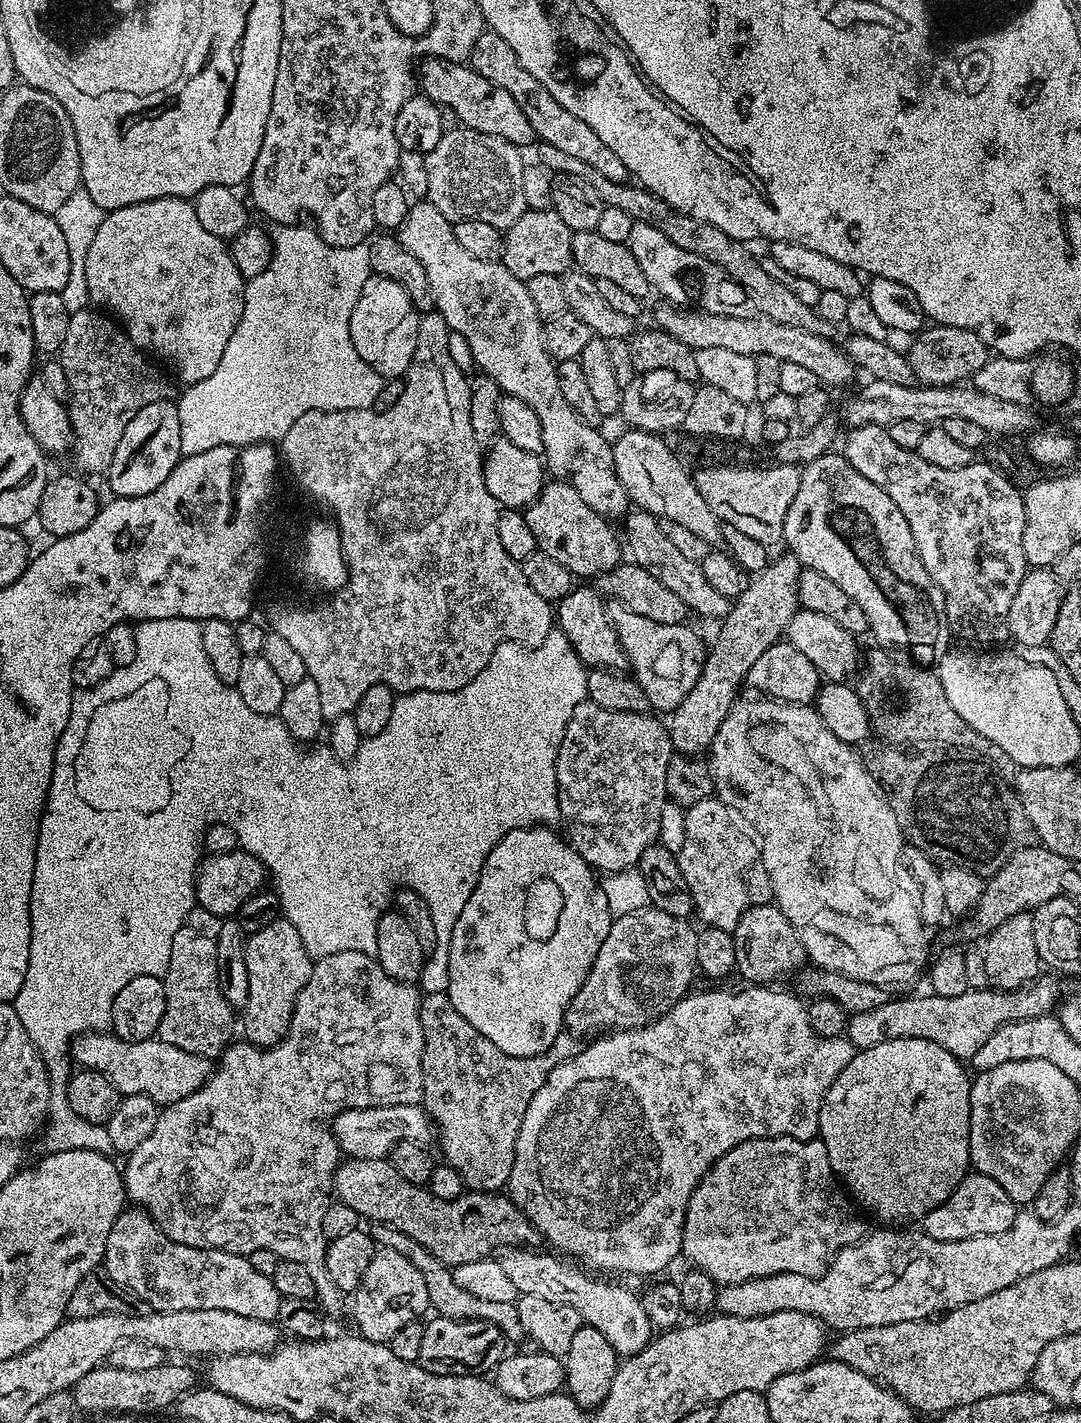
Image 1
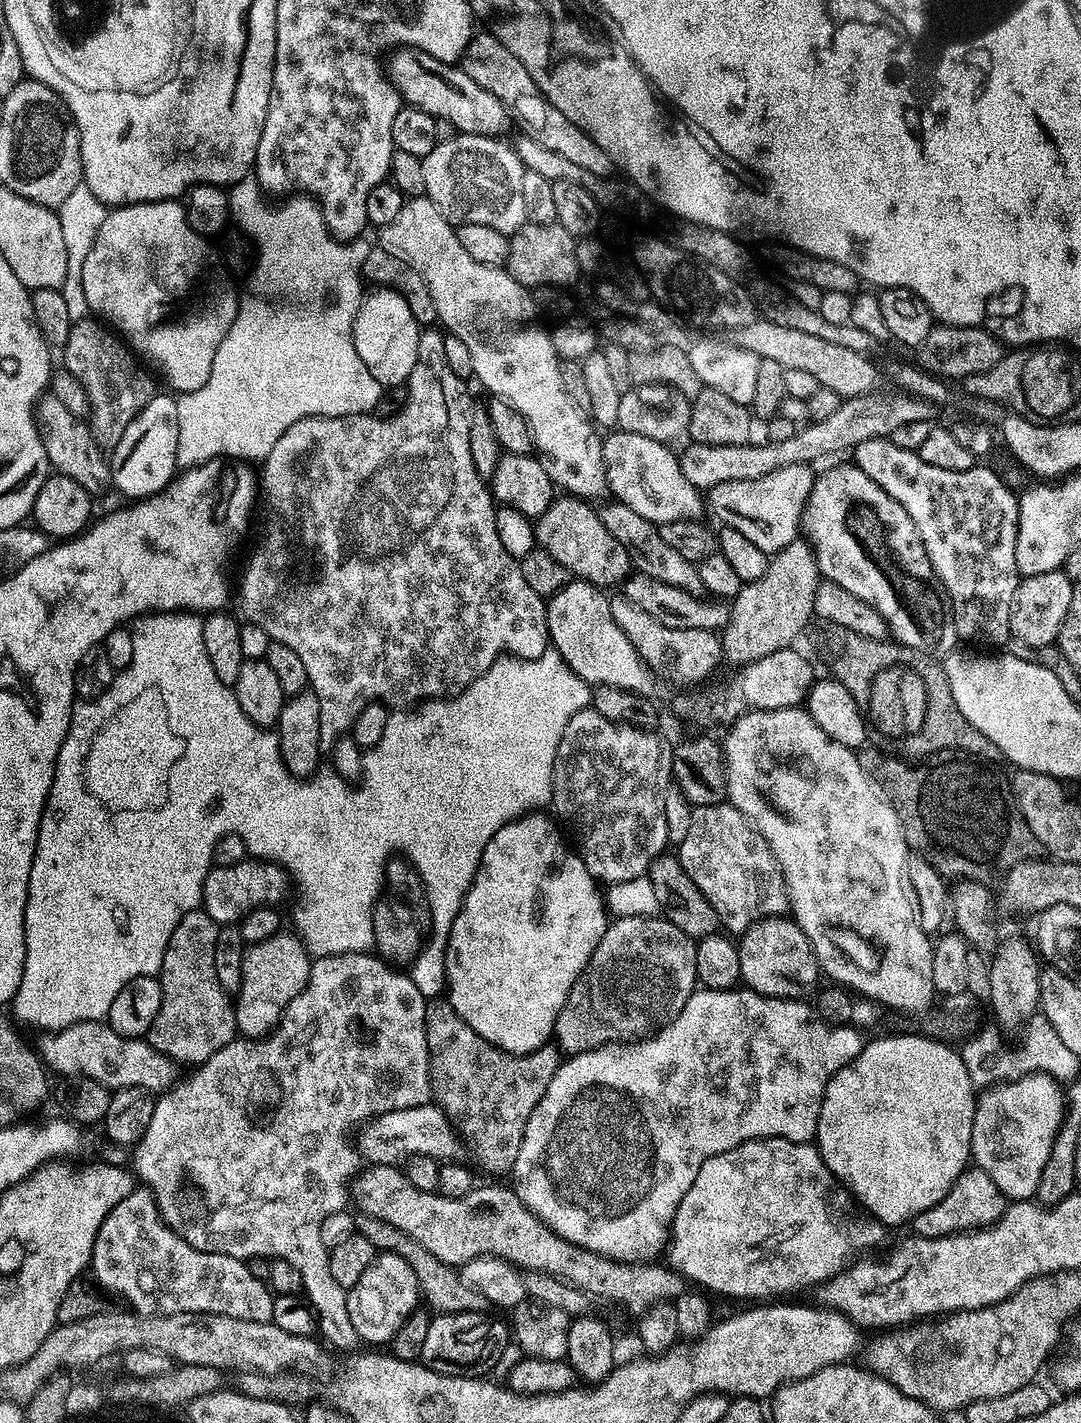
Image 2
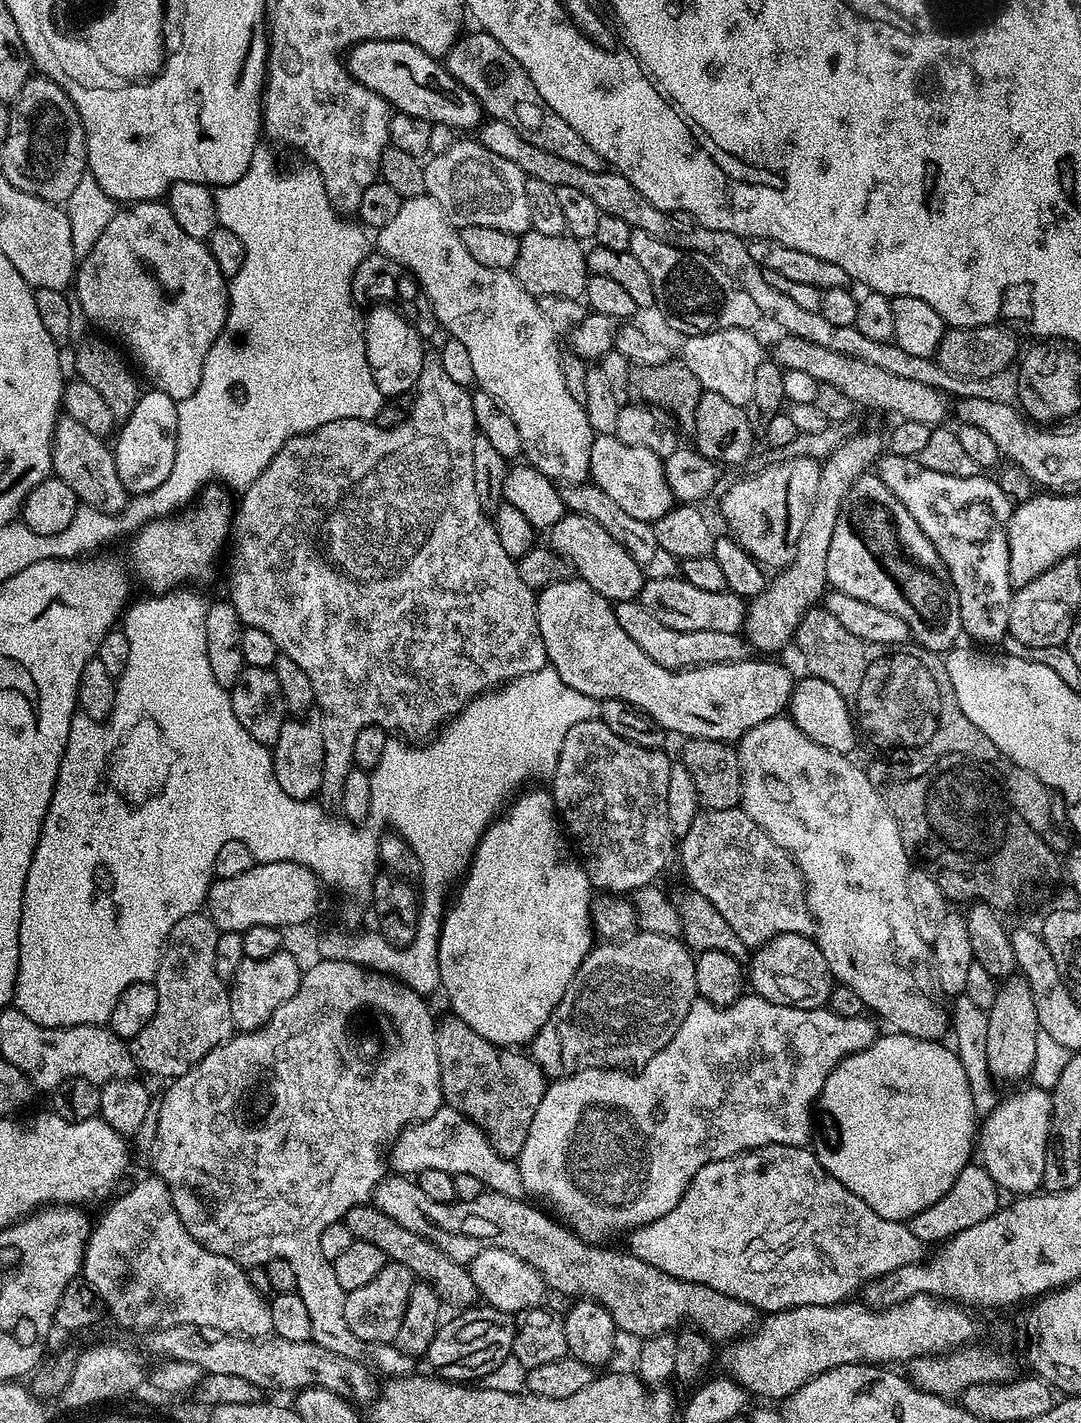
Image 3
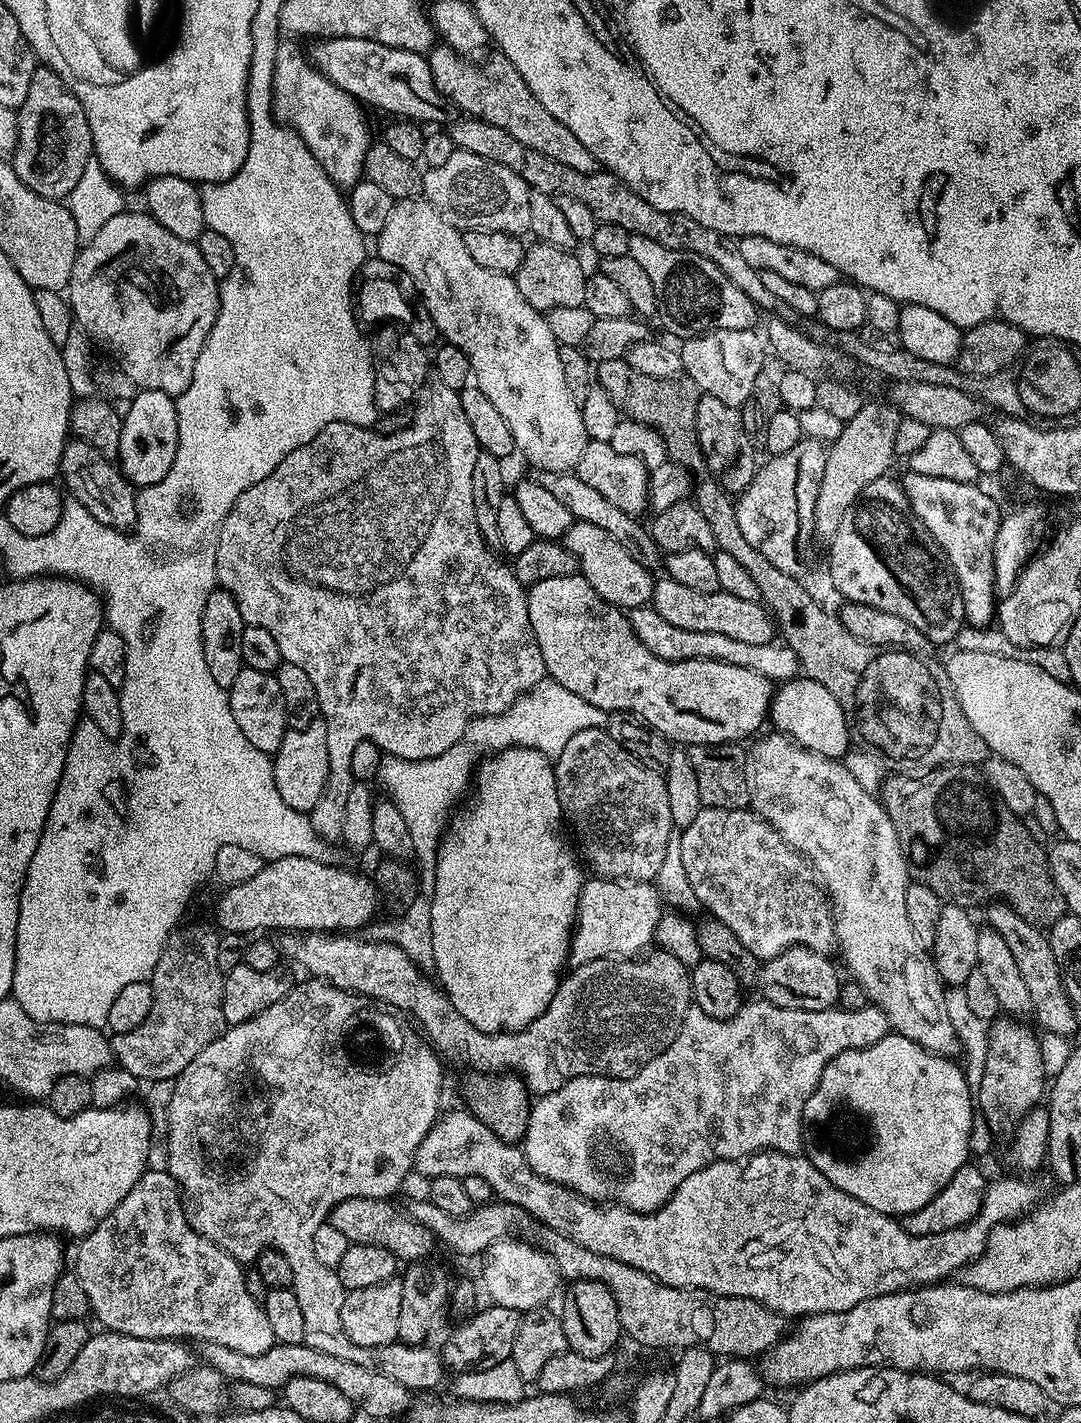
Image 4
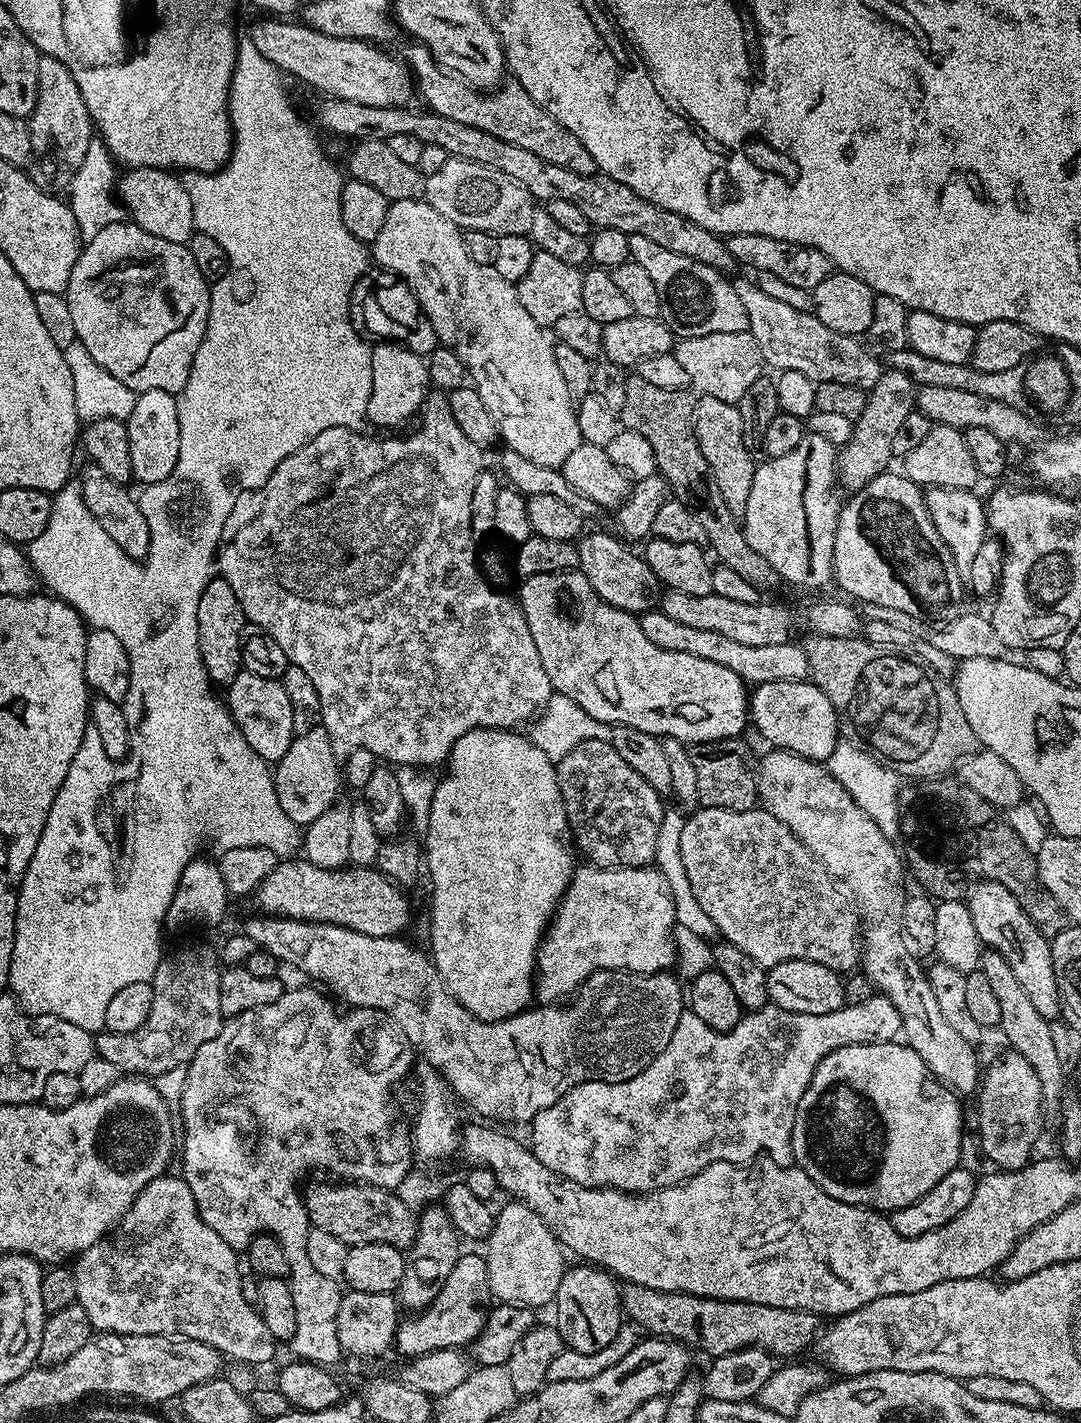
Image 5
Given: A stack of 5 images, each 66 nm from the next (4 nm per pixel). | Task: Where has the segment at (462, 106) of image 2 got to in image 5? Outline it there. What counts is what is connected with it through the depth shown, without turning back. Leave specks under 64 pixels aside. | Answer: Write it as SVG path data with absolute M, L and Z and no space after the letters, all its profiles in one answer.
M262 18L252 28L251 43L260 47L260 52L274 62L274 66L281 73L293 76L296 80L302 80L312 88L324 92L325 97L333 100L345 100L346 102L358 102L362 106L390 106L391 108L407 108L414 100L414 77L412 69L404 63L403 59L391 56L383 52L383 47L366 40L352 40L348 36L331 36L322 34L318 30L309 28L303 22L289 22L284 18Z

